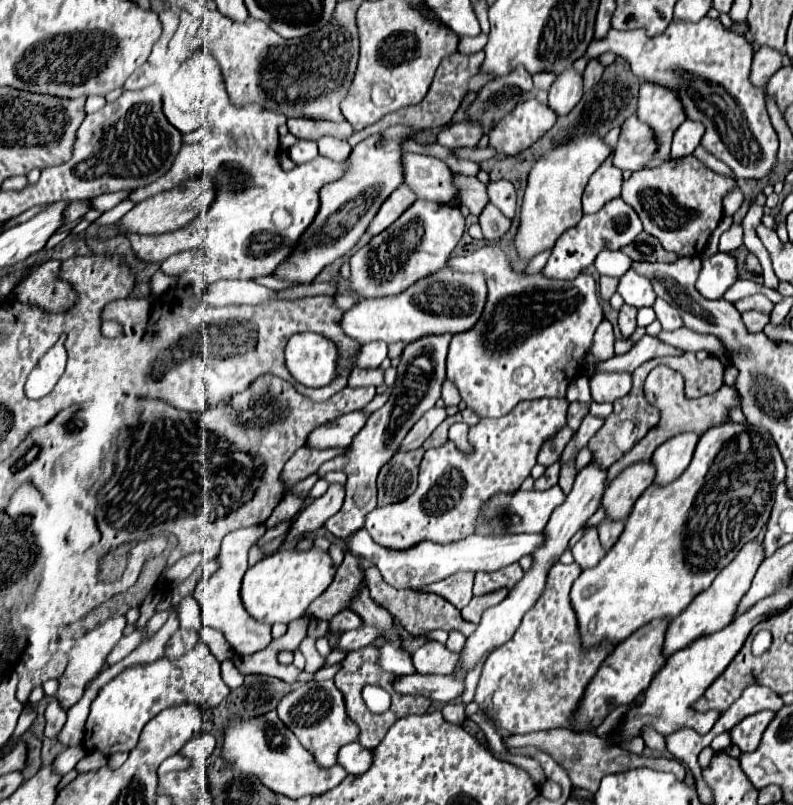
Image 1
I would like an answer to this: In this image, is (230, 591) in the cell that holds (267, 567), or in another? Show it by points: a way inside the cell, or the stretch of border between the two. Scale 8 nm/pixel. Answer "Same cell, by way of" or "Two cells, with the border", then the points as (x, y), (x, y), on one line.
Two cells, with the border (249, 567), (242, 580), (240, 590), (244, 608), (254, 620), (262, 624), (271, 625)

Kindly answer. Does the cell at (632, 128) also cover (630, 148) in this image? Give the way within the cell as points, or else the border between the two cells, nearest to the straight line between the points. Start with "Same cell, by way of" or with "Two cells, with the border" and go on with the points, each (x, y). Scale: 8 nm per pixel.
Same cell, by way of (633, 138)

